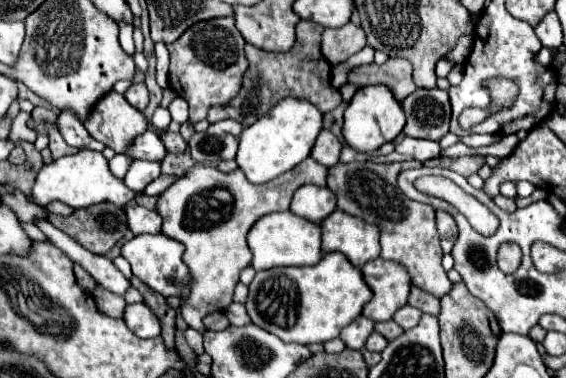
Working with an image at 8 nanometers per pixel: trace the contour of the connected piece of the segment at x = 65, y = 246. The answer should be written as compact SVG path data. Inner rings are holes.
M39 220L37 226L49 236L51 244L55 244L65 254L69 254L69 258L73 262L81 264L109 292L115 292L115 294L125 294L127 292L127 288L131 286L129 280L115 268L115 264L109 258L97 256L97 254L87 254L87 250L81 250L79 244L73 238L67 238L67 234L63 234L55 226L51 226L47 220Z

